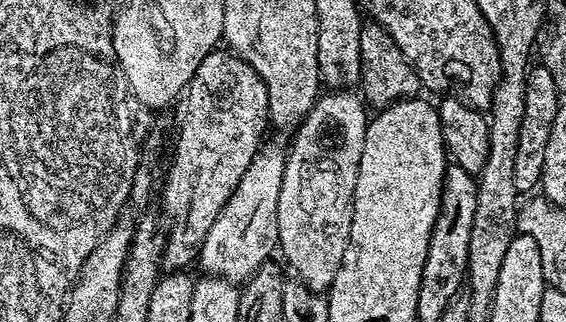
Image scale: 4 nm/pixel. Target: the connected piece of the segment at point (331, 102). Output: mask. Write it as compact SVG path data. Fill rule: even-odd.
M334 88L323 93L315 102L314 107L306 113L300 125L293 131L294 143L289 143L286 155L286 167L284 168L284 180L280 184L280 200L278 201L278 245L281 257L285 265L295 270L297 281L303 282L310 290L319 292L329 291L330 285L336 280L336 272L340 272L340 264L344 260L344 252L348 248L348 240L352 232L352 212L354 211L354 193L356 192L356 176L360 172L360 152L364 152L364 136L366 135L366 124L368 121L367 103L361 93L350 88Z

